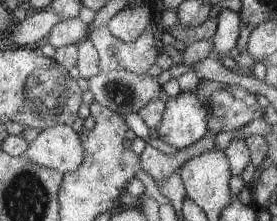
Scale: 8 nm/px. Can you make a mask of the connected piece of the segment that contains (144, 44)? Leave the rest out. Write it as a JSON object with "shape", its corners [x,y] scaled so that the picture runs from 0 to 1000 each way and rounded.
{"shape":[[[538,118],[502,176],[473,195],[408,167],[390,122],[343,131],[321,163],[361,267],[361,321],[458,317],[491,335],[531,335],[570,253],[570,181],[560,122]]]}

